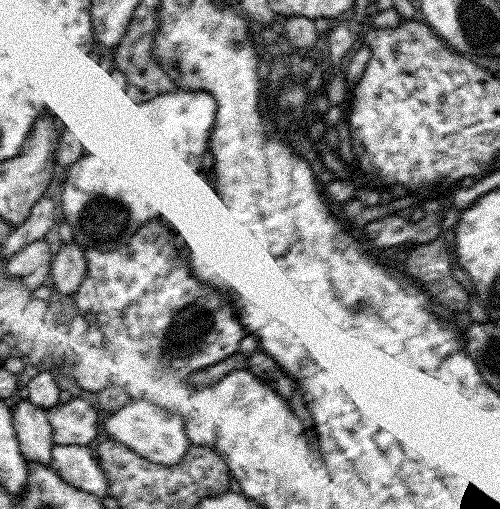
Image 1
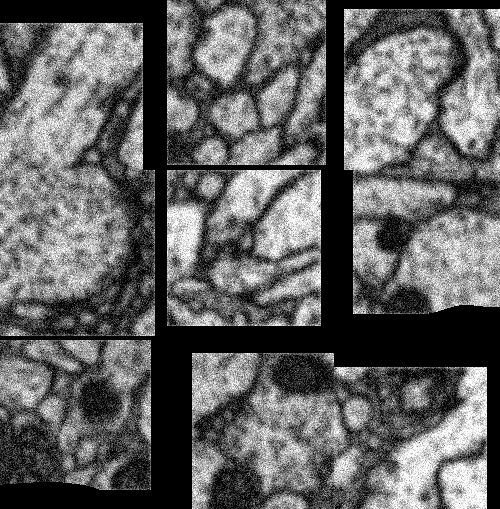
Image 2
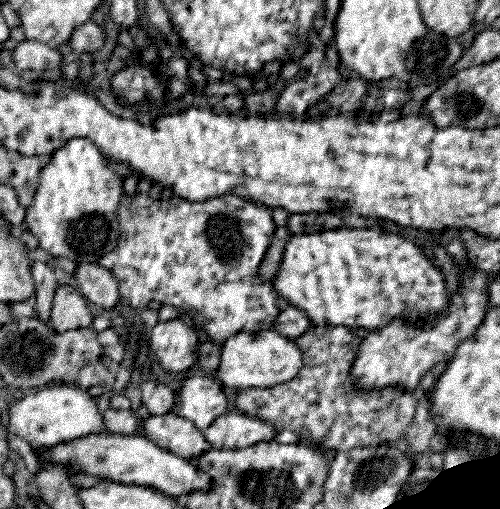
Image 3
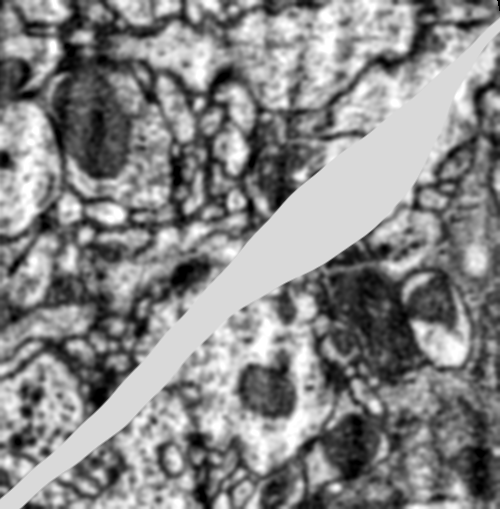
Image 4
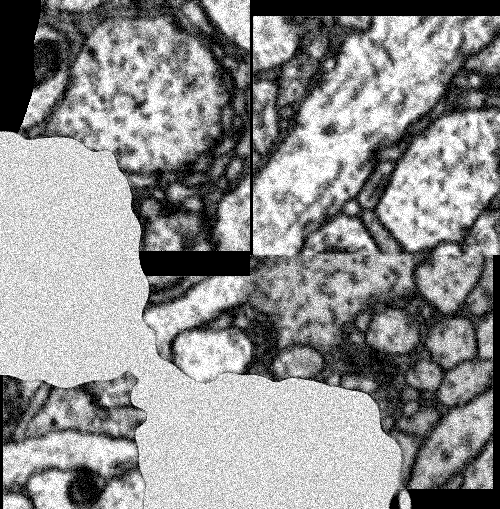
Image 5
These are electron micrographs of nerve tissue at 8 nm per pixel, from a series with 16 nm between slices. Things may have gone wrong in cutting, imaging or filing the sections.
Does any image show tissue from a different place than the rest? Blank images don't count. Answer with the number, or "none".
4

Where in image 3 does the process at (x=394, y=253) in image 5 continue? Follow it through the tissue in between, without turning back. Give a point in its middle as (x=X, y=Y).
(x=268, y=272)

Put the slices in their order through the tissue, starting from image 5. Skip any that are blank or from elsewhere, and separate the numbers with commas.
5, 3, 2, 1

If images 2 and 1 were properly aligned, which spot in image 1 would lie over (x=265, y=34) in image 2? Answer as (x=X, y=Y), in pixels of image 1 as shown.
(x=147, y=468)

